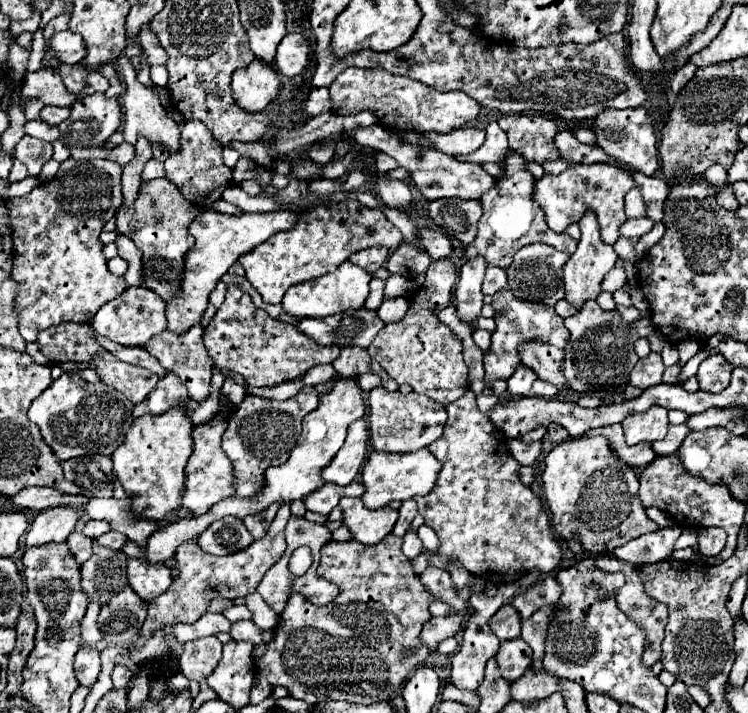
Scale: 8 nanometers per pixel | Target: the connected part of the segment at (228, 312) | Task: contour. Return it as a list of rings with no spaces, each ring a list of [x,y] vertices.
[[[228,286],[226,300],[218,308],[216,316],[204,330],[204,344],[218,368],[228,368],[244,376],[248,386],[276,386],[286,380],[296,380],[302,378],[312,366],[316,364],[330,364],[332,360],[338,358],[340,348],[338,346],[320,346],[306,334],[302,334],[296,326],[292,324],[282,324],[276,318],[270,318],[264,310],[256,308],[250,300],[248,294],[244,294],[238,286]]]

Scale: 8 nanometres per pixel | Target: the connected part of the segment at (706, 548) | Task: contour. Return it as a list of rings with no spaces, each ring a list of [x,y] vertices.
[[[702,528],[698,532],[698,548],[704,556],[718,556],[726,544],[722,528]]]

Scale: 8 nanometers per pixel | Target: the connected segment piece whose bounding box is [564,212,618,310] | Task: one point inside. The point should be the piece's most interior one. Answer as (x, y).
(583, 273)

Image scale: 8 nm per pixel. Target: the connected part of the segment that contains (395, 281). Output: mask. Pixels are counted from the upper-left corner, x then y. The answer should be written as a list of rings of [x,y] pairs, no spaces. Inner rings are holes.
[[[392,274],[388,280],[386,280],[386,290],[384,290],[384,298],[396,298],[396,296],[410,296],[414,294],[416,286],[414,286],[414,280],[408,280],[404,276],[396,276]]]

